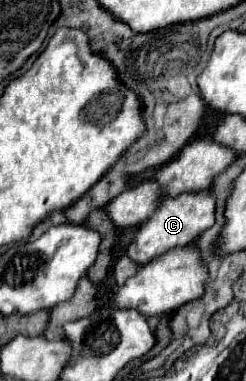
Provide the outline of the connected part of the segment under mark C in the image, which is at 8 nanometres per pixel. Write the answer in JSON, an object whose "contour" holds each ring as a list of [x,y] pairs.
{"contour":[[[191,192],[191,194],[179,194],[175,198],[163,198],[163,202],[157,206],[155,214],[139,226],[135,240],[127,248],[127,256],[143,266],[145,262],[151,262],[151,258],[175,248],[175,246],[189,246],[197,240],[197,236],[213,226],[215,218],[215,200],[209,192]]]}

